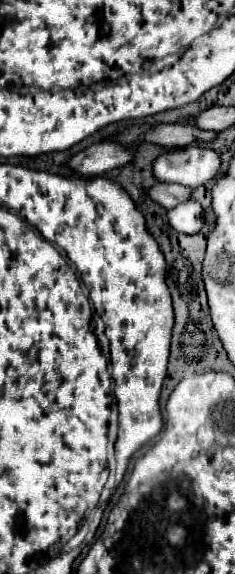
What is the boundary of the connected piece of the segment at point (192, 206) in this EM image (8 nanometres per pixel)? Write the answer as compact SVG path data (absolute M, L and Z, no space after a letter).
M183 201L177 207L167 211L167 219L169 225L179 231L179 233L187 233L193 235L203 227L203 215L201 215L201 205L197 201Z

